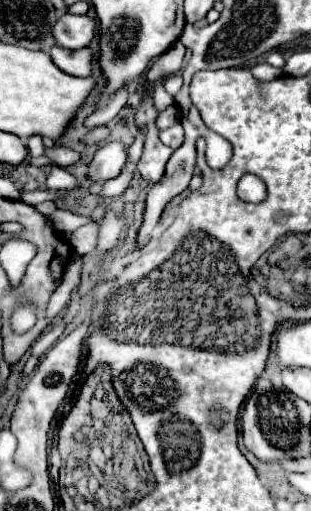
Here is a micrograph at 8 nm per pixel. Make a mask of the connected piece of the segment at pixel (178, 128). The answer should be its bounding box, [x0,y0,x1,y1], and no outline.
[160,122,184,150]

